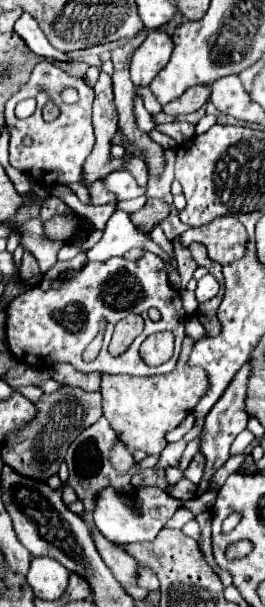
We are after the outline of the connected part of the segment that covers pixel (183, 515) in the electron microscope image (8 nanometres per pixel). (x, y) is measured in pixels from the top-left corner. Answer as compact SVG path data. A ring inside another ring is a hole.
M185 507L177 509L176 513L168 520L166 527L172 529L181 529L188 521L194 519L195 516Z

